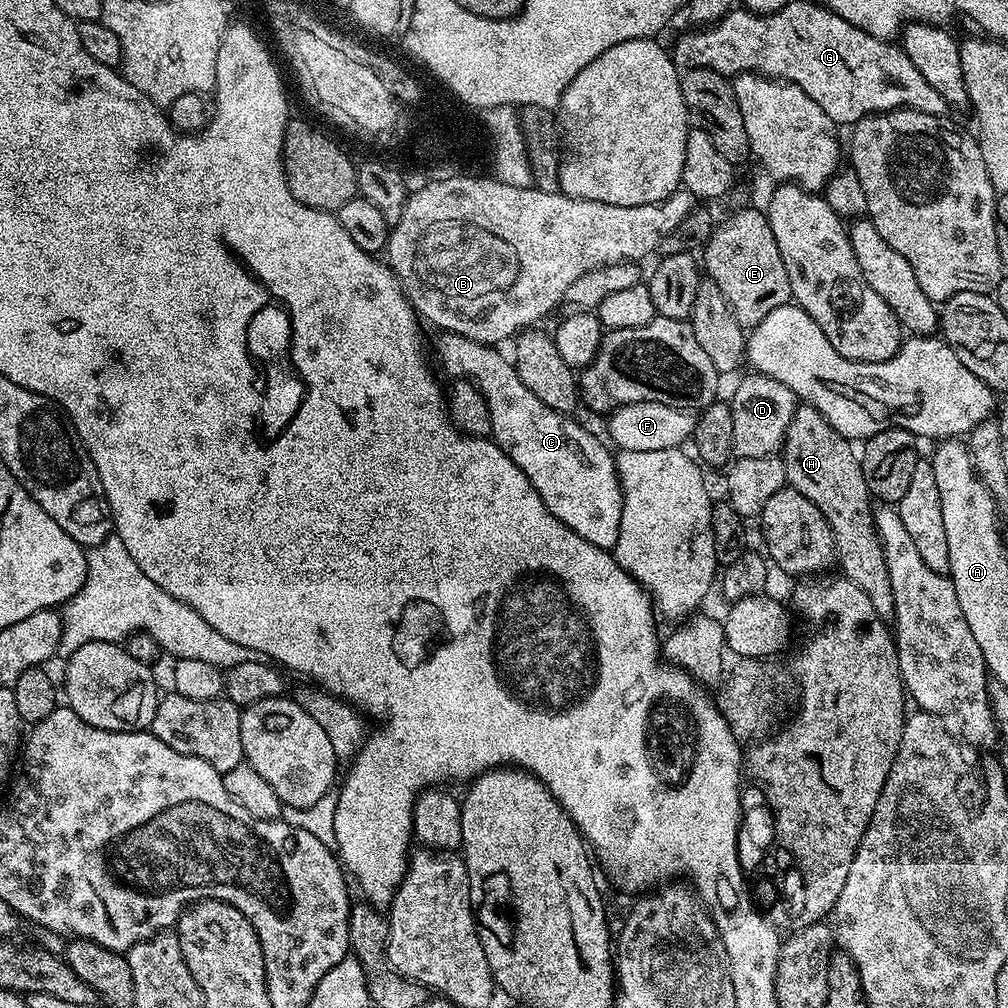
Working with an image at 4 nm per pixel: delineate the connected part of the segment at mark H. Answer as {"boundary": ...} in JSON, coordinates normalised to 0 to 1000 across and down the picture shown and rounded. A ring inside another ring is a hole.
{"boundary":[[[795,400],[791,404],[785,423],[778,432],[776,455],[780,466],[781,483],[792,486],[819,514],[829,539],[831,561],[838,572],[863,593],[863,601],[873,614],[881,617],[888,608],[887,589],[877,557],[877,547],[869,534],[867,494],[861,489],[859,474],[855,470],[853,453],[846,438],[839,436],[808,403]]]}

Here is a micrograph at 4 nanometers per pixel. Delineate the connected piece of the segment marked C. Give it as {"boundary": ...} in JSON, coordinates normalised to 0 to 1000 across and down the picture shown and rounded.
{"boundary":[[[438,328],[437,334],[433,337],[433,353],[437,356],[437,361],[448,373],[460,373],[456,375],[466,375],[467,380],[471,382],[477,393],[484,399],[484,414],[488,420],[486,430],[487,436],[491,437],[492,441],[502,448],[510,459],[514,462],[514,466],[518,466],[518,470],[522,470],[522,474],[526,474],[526,478],[530,482],[530,486],[534,486],[534,490],[538,494],[538,498],[546,506],[546,510],[550,510],[550,514],[554,514],[562,522],[565,522],[565,526],[569,526],[571,530],[577,534],[581,534],[583,538],[589,542],[600,546],[610,545],[613,538],[613,530],[615,529],[615,514],[617,502],[619,501],[618,489],[615,487],[615,473],[611,470],[611,452],[603,449],[604,441],[598,436],[594,437],[587,429],[582,429],[577,422],[571,417],[566,417],[563,413],[559,413],[559,408],[547,405],[542,399],[538,399],[538,395],[534,395],[534,391],[530,391],[522,383],[522,379],[518,379],[518,375],[514,375],[512,370],[512,362],[507,356],[504,357],[498,350],[487,341],[475,341],[473,337],[468,337],[465,333],[456,333],[453,329]]]}

